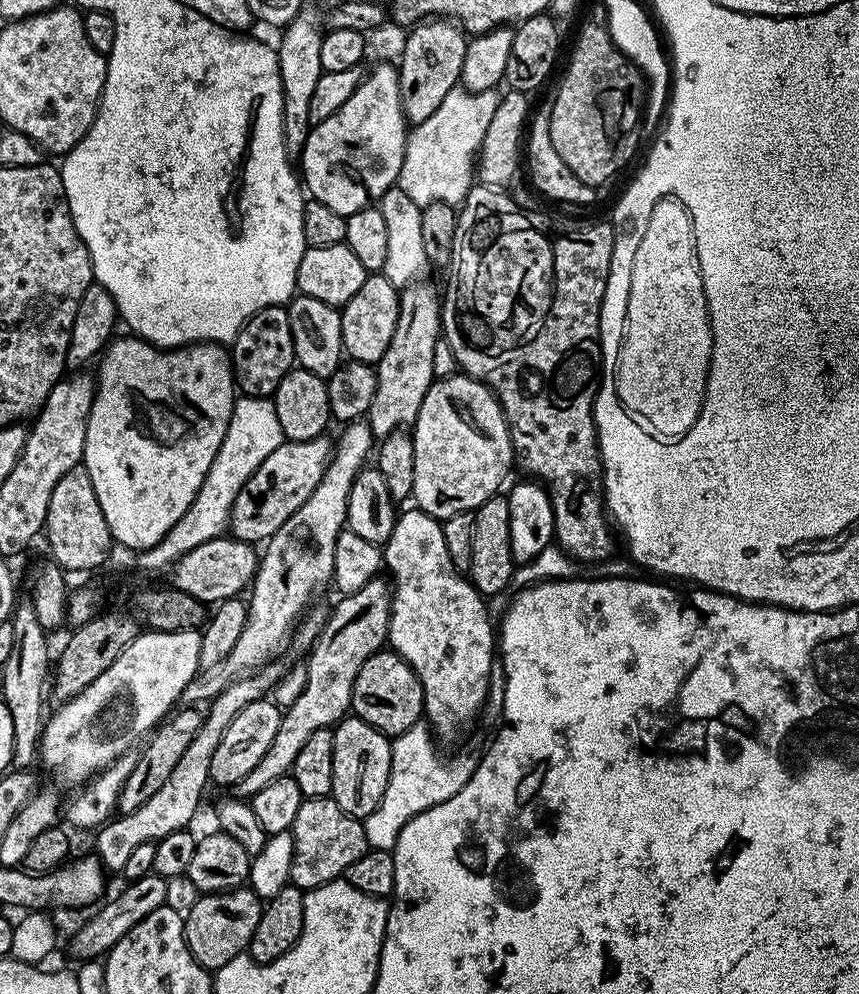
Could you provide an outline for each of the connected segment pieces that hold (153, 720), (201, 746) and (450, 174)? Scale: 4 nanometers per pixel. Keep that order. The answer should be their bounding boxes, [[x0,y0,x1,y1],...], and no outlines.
[[38,631,201,786],[94,662,282,870],[398,86,501,208]]

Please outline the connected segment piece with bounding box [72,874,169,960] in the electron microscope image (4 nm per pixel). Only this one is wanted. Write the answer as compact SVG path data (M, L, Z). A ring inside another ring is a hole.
M155 874L125 883L123 885L125 888L113 900L105 899L95 909L97 912L73 934L73 954L80 960L92 960L95 956L103 957L123 936L130 934L130 930L134 930L134 926L138 926L138 922L142 922L142 918L146 918L146 914L163 908L169 903L168 884L169 881L165 877Z

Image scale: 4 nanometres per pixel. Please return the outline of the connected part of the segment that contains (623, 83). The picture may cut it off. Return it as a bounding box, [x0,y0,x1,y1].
[550,3,646,186]

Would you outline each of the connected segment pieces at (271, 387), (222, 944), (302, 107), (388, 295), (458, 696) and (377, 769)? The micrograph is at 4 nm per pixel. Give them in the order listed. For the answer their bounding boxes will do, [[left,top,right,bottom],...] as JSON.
[[230,306,296,397],[184,886,262,970],[276,6,324,158],[339,274,401,366],[382,507,498,741],[331,714,392,818]]

